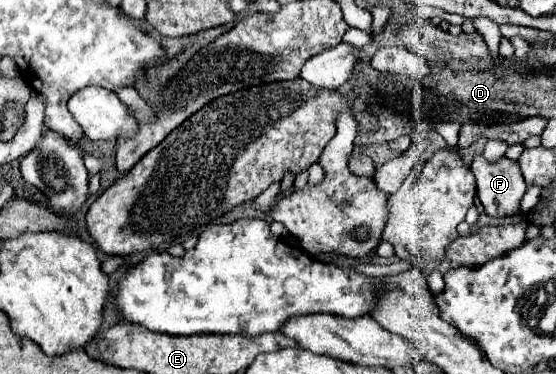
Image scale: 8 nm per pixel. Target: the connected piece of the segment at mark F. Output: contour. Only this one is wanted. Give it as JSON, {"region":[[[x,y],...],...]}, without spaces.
{"region":[[[477,153],[473,157],[471,171],[477,179],[479,201],[489,215],[503,217],[519,213],[519,203],[525,195],[525,179],[517,161],[509,157],[487,161]]]}

